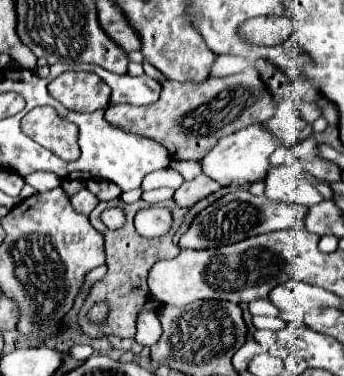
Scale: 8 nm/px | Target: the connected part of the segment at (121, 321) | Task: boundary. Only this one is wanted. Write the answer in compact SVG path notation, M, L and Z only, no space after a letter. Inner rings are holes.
M114 198L114 200L108 200L108 202L98 202L98 206L88 216L90 218L90 224L96 230L104 232L104 236L106 236L106 246L104 248L106 248L106 266L108 266L104 278L98 280L98 282L94 282L88 298L84 300L84 304L82 304L80 312L78 312L78 324L80 324L82 332L88 338L104 338L104 336L110 336L110 334L112 336L120 336L120 338L134 338L136 336L136 318L138 318L142 306L150 300L150 290L148 290L148 284L146 284L150 268L158 260L174 258L180 252L180 248L172 242L172 234L162 236L162 238L144 238L144 236L140 236L136 232L136 228L132 226L134 214L140 208L146 208L146 206L148 204L144 200L138 200L134 204L126 204L120 198ZM108 206L120 206L120 208L124 208L124 212L126 212L126 224L120 230L114 230L114 232L112 230L106 230L104 224L100 222L100 212L104 208L108 208ZM100 300L106 300L110 304L110 316L108 316L106 324L96 326L96 324L90 324L86 320L86 314Z

